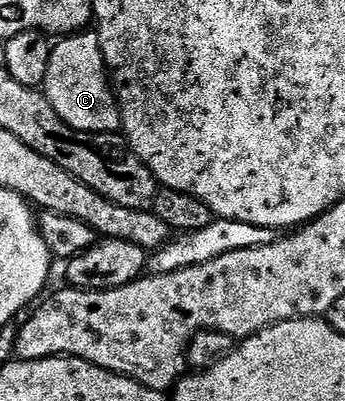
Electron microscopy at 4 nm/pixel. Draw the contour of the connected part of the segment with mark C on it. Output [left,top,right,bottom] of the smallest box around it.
[44,33,122,134]

